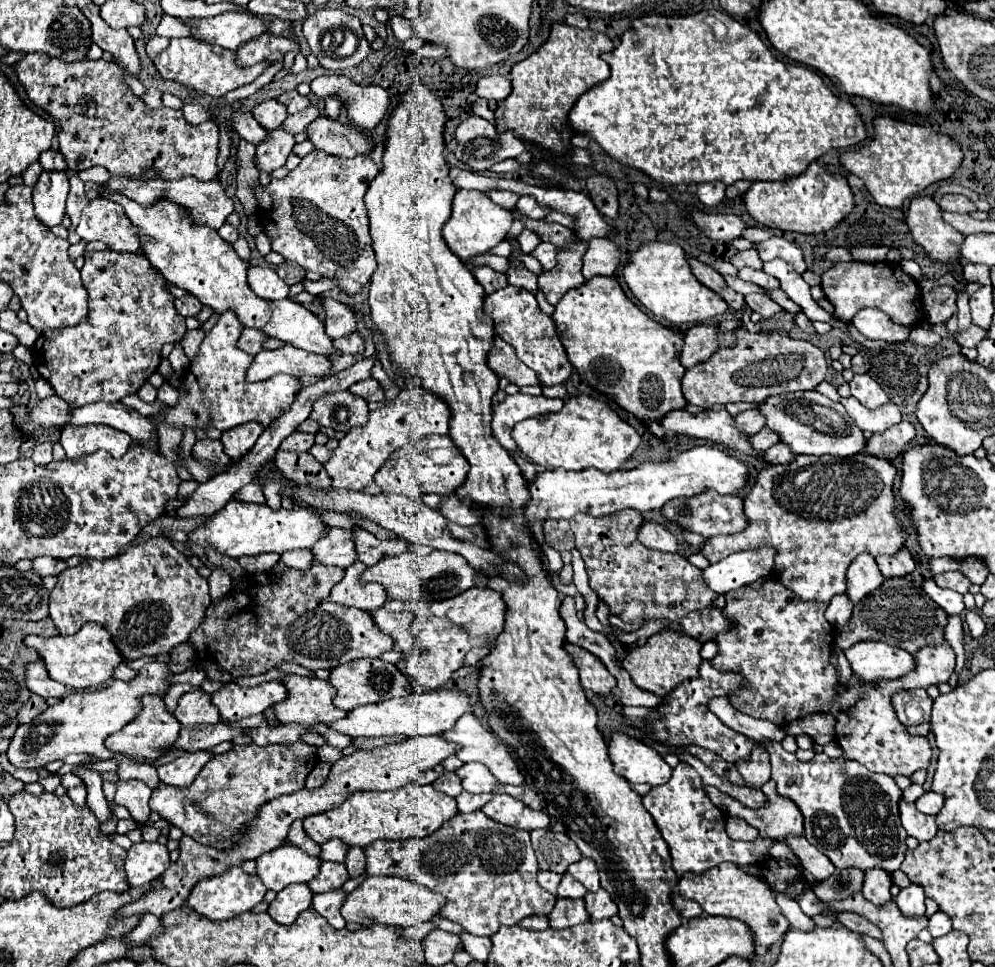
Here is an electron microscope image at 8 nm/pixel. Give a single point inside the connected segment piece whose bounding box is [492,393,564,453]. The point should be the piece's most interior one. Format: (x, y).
(514, 408)

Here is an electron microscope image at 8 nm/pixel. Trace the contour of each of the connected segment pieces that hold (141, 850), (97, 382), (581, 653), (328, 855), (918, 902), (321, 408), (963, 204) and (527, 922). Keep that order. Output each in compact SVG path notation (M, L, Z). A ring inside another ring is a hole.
M134 843L126 857L126 875L132 887L140 887L160 877L170 867L168 849L160 843Z
M94 251L84 255L82 283L88 291L88 315L80 325L50 329L42 333L34 347L34 365L42 379L46 379L58 397L68 405L80 407L96 401L120 401L126 395L138 393L138 389L148 381L158 369L160 349L166 343L174 343L184 337L186 325L184 319L174 309L174 297L166 293L166 281L150 269L146 257L130 257L130 253L114 251Z
M566 643L564 649L570 653L574 665L578 667L580 683L586 691L592 691L596 695L612 693L612 689L616 687L616 679L610 675L610 671L604 667L604 663L596 655L572 643Z
M330 839L320 847L320 857L322 861L344 861L344 855L348 851L348 845L338 841L338 839Z
M910 885L900 891L900 895L894 899L900 913L906 917L922 917L926 907L924 907L924 893L918 889L918 885Z
M350 391L326 393L312 403L310 419L322 427L348 433L352 427L364 425L368 417L368 403Z
M944 195L938 201L938 205L940 205L942 211L956 211L956 213L972 213L972 211L976 211L976 205L964 195Z
M534 915L534 917L526 917L522 919L518 925L526 927L526 929L534 929L534 931L542 931L542 929L548 929L548 917L546 915Z

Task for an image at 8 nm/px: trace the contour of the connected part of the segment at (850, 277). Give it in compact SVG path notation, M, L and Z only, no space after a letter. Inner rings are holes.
M836 263L822 275L822 289L830 303L836 307L836 315L850 321L864 307L876 307L890 315L890 319L904 327L916 327L924 323L922 301L918 285L908 277L898 263Z

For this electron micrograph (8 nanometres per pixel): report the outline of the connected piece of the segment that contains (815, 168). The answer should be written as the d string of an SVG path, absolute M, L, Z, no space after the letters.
M814 161L802 175L786 177L782 181L754 181L744 195L744 203L750 217L766 227L796 233L822 233L834 229L834 225L850 213L854 195L846 177L830 173L822 163Z

